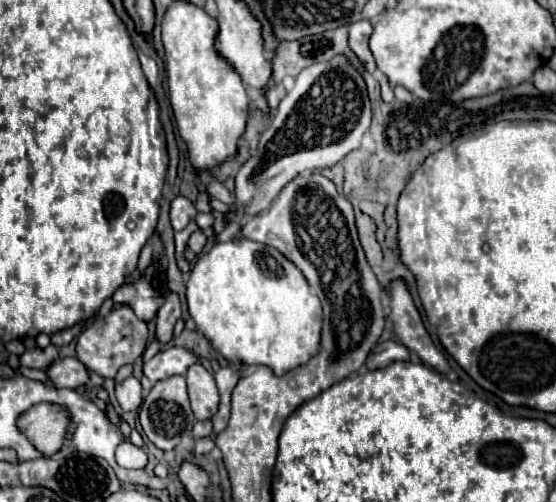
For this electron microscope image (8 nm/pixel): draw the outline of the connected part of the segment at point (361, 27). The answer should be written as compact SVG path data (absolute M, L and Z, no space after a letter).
M356 21L354 25L348 25L348 45L356 53L356 57L364 65L364 69L372 73L376 69L376 63L374 63L374 57L368 49L370 33L372 33L370 21Z

